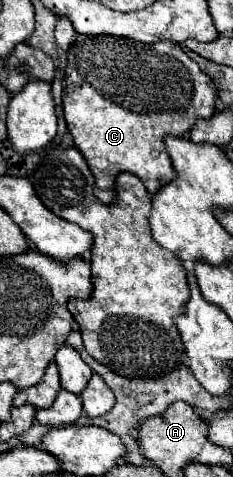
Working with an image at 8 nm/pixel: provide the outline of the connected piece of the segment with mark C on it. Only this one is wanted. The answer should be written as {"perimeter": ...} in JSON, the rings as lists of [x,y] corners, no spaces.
{"perimeter":[[[76,36],[76,40],[70,44],[68,48],[68,62],[66,62],[66,76],[64,76],[64,98],[62,98],[62,108],[64,108],[64,120],[66,120],[66,126],[68,126],[68,132],[72,134],[74,138],[74,144],[78,146],[78,150],[82,150],[94,178],[96,178],[96,186],[94,186],[94,196],[102,202],[102,204],[110,204],[114,202],[116,194],[114,194],[114,178],[120,174],[120,172],[130,172],[130,174],[136,174],[142,184],[148,188],[150,194],[156,194],[158,188],[162,188],[166,182],[170,182],[174,178],[174,168],[170,164],[170,158],[166,154],[166,148],[164,148],[164,136],[166,134],[172,134],[172,136],[184,136],[196,120],[200,118],[210,118],[214,114],[214,100],[216,100],[216,90],[214,90],[214,82],[198,68],[198,64],[180,48],[180,44],[174,44],[174,42],[154,42],[150,46],[142,44],[142,42],[134,42],[130,38],[118,38],[118,36]]]}

